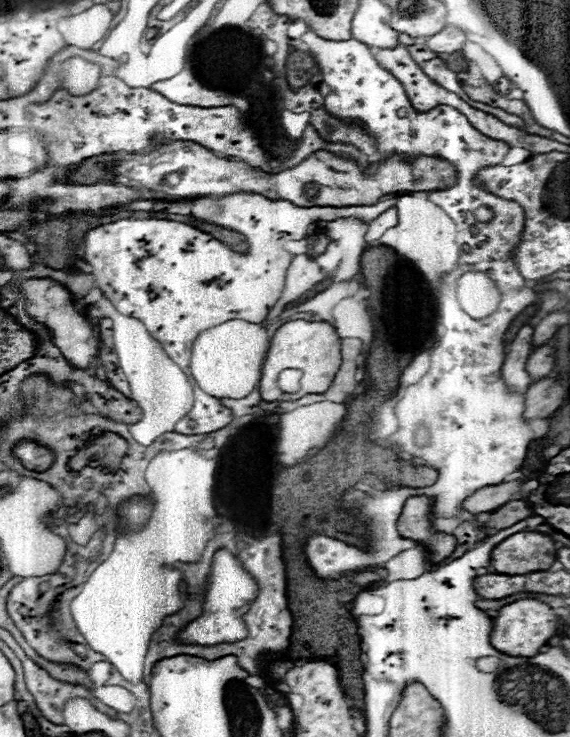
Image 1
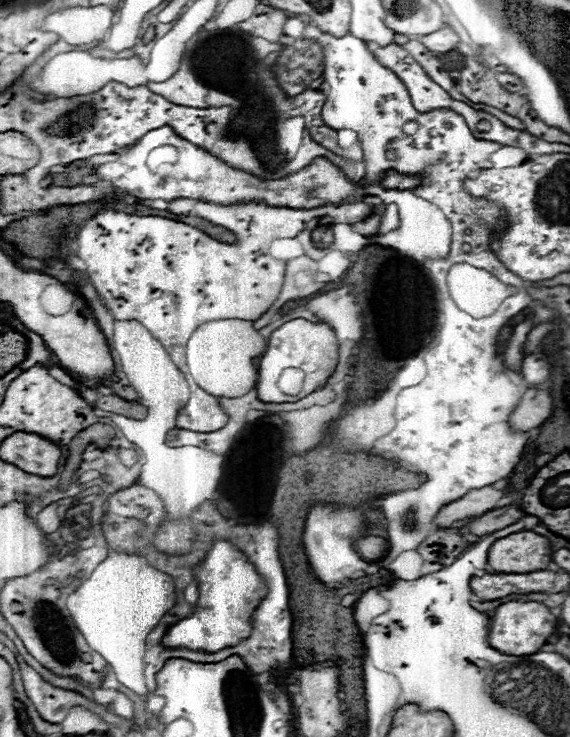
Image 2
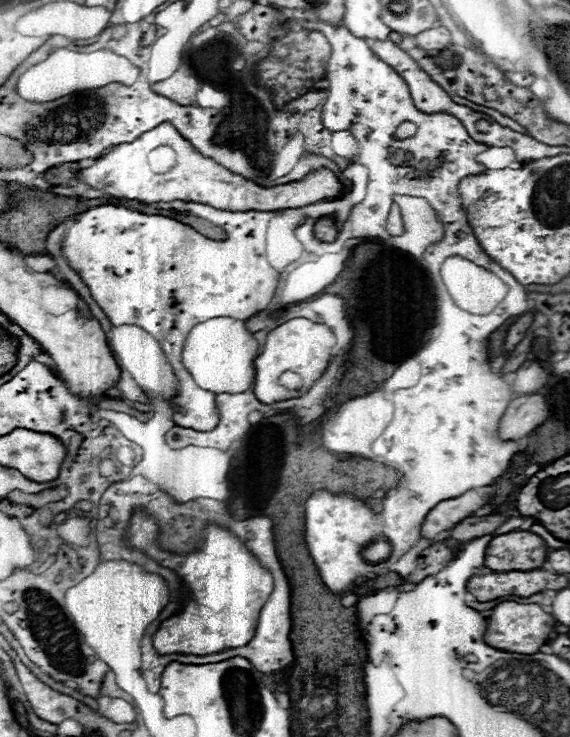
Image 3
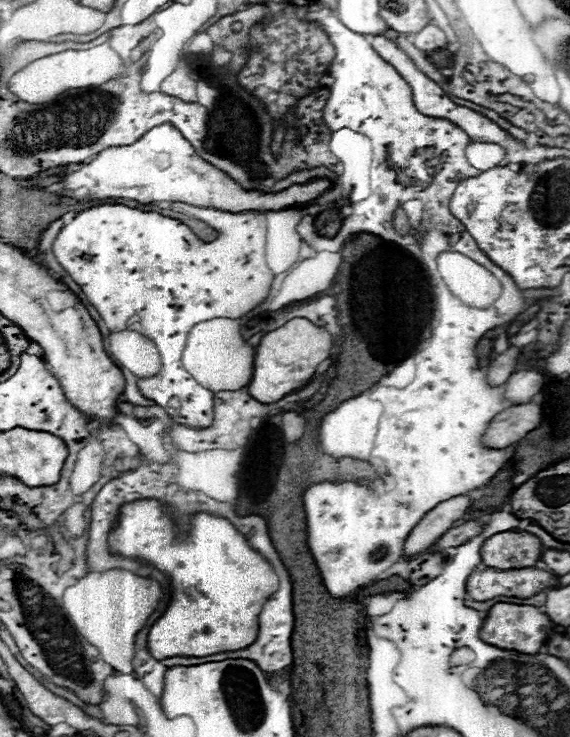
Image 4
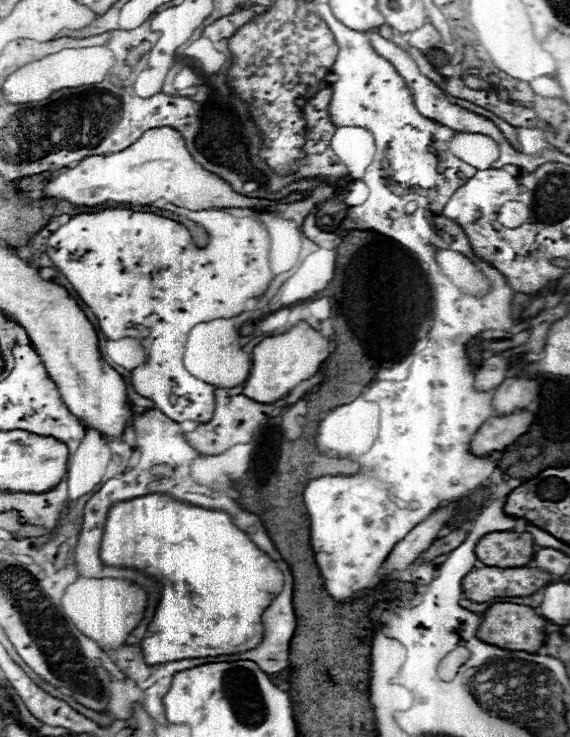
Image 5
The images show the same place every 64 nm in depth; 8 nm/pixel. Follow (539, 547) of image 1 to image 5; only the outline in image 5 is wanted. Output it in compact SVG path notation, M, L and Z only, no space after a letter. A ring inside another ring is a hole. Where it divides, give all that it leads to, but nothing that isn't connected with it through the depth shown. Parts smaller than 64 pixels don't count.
M488 532L478 540L474 552L486 566L518 568L532 560L536 544L528 532Z

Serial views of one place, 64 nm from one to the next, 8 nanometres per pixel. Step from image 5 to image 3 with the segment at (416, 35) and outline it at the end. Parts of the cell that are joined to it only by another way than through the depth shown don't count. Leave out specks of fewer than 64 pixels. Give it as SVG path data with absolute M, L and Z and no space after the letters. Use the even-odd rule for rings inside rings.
M438 26L438 28L430 28L426 32L420 32L414 42L422 48L422 50L444 50L450 46L450 34L446 28Z

